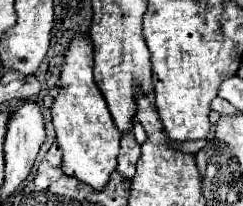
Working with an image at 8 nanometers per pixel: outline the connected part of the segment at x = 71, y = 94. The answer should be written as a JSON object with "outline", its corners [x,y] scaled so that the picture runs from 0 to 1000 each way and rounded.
{"outline":[[[313,165],[263,252],[247,398],[239,398],[247,447],[222,476],[206,544],[214,544],[214,602],[230,621],[230,680],[263,738],[255,825],[280,854],[337,874],[346,893],[420,922],[453,845],[477,825],[477,757],[494,728],[502,641],[469,612],[444,505],[420,447],[395,427],[379,369],[379,272],[387,272],[387,223],[370,175]]]}

